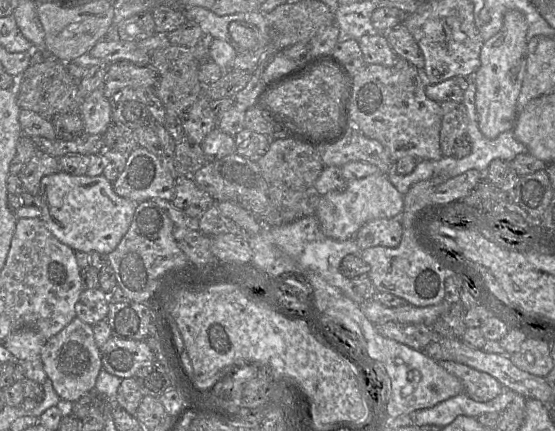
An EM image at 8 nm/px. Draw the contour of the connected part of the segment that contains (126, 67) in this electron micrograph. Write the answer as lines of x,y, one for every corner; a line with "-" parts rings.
117,61
108,66
105,80
102,84
104,95
110,99
116,92
125,87
154,87
157,83
157,73
150,65
139,66
130,61

